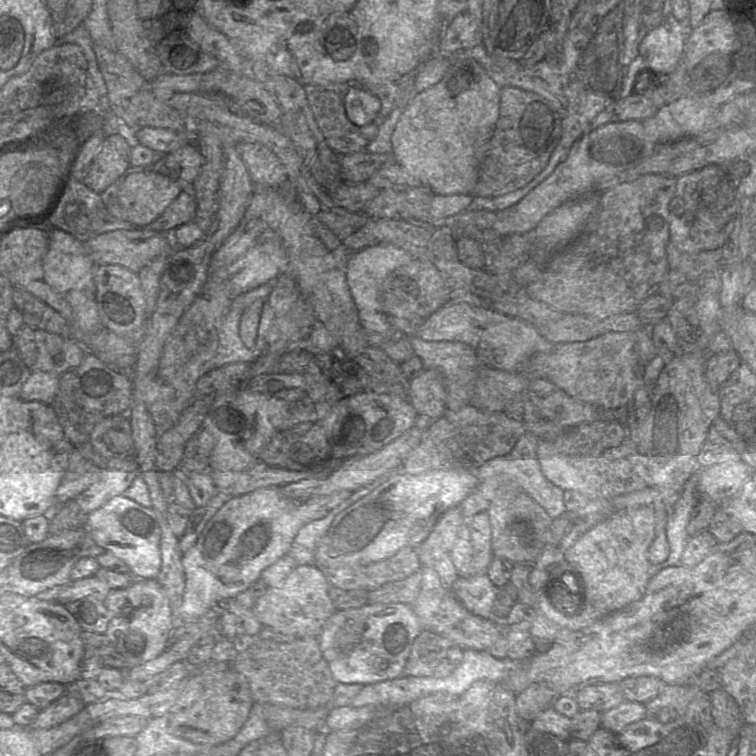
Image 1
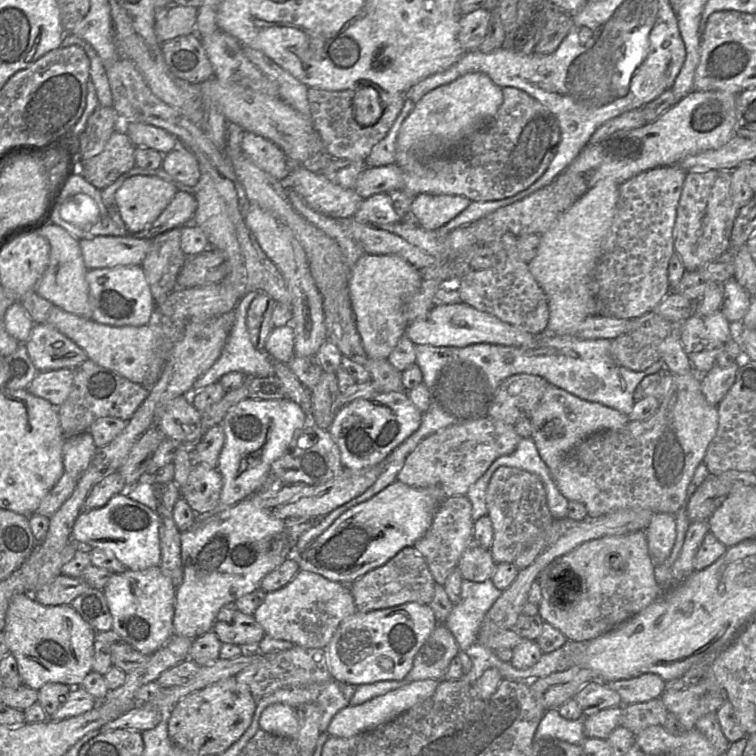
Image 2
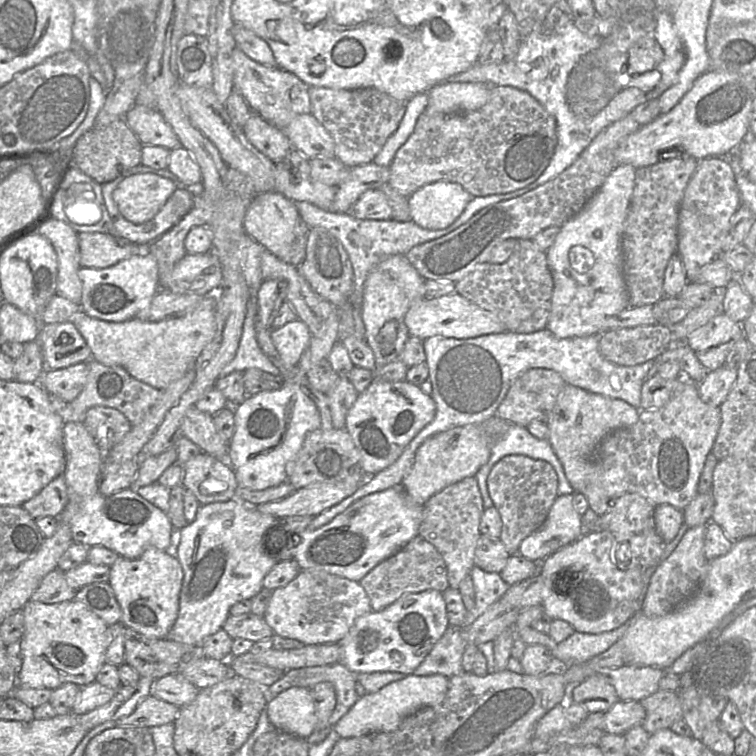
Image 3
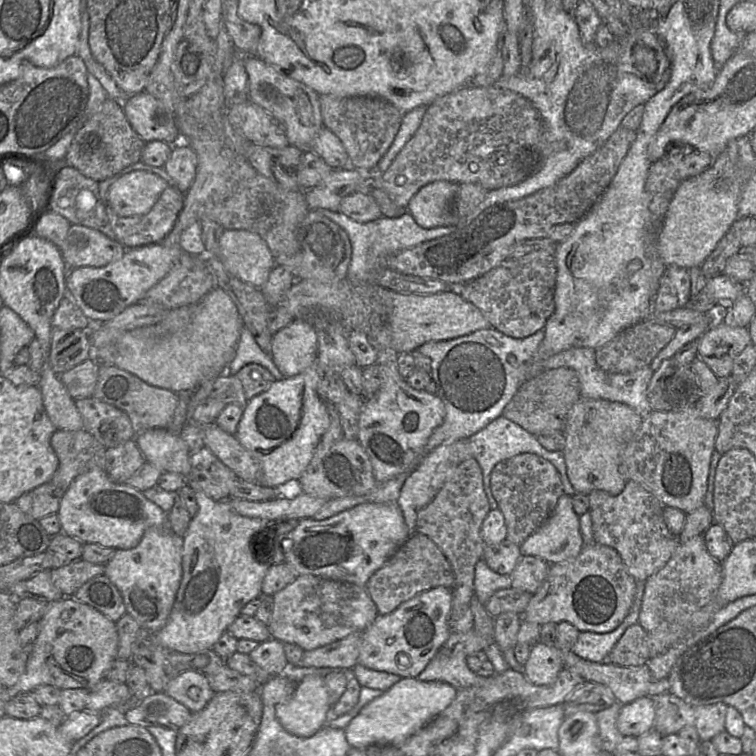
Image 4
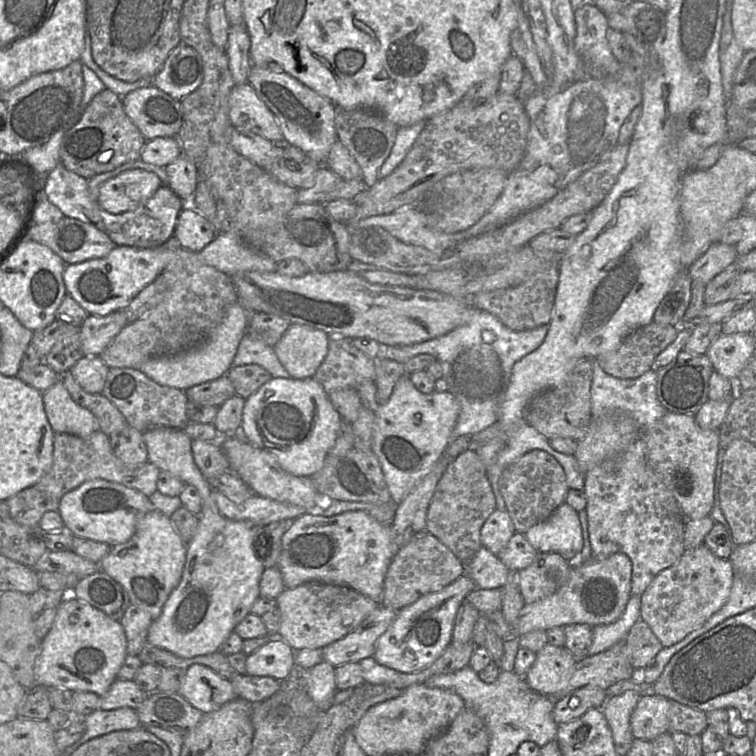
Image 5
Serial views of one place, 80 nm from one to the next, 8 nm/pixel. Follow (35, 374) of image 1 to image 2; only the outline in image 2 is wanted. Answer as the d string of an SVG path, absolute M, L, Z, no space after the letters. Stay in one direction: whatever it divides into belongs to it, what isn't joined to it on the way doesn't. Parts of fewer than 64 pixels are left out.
M74 369L39 371L27 389L53 405L61 405L69 396L74 382Z

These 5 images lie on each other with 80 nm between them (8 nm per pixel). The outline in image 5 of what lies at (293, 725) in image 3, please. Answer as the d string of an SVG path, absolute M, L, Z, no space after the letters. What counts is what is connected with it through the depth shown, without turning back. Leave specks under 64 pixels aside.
M322 661L309 669L308 694L321 713L333 705L333 696L337 692L335 668Z

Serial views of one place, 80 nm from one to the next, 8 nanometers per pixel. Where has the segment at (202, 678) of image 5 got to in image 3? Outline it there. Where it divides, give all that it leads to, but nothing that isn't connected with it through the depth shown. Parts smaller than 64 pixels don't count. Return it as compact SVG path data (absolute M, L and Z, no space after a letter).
M177 672L154 680L150 687L150 695L180 708L192 702L199 690Z

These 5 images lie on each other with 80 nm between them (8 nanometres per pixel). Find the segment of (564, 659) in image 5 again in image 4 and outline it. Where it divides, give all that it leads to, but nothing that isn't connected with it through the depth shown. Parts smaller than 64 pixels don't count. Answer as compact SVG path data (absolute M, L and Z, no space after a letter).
M538 642L530 647L529 658L523 665L523 673L535 685L553 683L564 668L559 648Z

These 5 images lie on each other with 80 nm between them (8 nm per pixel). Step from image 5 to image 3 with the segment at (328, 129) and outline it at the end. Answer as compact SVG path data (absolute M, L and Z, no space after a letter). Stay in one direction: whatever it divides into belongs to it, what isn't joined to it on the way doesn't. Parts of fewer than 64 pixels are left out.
M235 46L232 51L233 86L242 94L251 110L279 129L286 127L300 114L311 114L309 85L295 74L279 67L268 67L251 58Z

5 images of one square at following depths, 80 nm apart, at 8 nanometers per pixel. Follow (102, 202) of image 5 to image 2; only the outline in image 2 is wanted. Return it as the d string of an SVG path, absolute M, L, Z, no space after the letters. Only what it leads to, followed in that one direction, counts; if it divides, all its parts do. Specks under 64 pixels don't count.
M135 175L116 191L116 203L129 232L139 232L164 211L178 189L163 178Z

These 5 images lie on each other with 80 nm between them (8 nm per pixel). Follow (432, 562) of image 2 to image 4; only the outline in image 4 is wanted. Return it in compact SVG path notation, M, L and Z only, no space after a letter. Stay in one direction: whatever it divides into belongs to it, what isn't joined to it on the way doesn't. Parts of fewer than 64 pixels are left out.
M475 458L461 462L451 473L448 480L433 499L419 512L416 532L429 537L447 558L454 573L452 609L455 622L470 609L474 595L474 567L482 558L484 542L481 537L481 525L491 510L483 487L482 469Z

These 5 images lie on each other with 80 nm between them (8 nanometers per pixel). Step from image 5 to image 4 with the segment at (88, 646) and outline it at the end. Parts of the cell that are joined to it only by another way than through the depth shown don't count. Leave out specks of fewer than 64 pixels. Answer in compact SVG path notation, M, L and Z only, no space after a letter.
M63 597L57 601L50 601L49 608L38 622L39 631L29 653L26 668L18 681L7 687L6 703L15 696L41 685L52 685L59 689L91 689L105 678L108 668L116 659L118 648L118 633L114 621L84 602L73 597Z

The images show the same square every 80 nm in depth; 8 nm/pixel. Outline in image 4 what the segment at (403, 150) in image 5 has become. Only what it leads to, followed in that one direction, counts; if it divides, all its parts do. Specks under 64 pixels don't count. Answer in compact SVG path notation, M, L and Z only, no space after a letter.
M418 106L403 115L400 128L391 146L378 162L376 168L379 173L383 174L389 168L397 154L416 133L427 107L428 106Z

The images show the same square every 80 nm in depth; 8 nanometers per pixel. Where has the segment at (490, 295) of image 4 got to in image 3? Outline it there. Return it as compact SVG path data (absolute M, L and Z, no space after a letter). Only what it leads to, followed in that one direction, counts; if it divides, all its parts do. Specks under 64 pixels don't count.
M511 238L508 241L517 243L517 247L505 262L479 264L467 276L456 282L456 292L470 302L492 313L505 326L506 332L527 334L543 330L547 326L554 287L546 251L538 248L532 243L532 240Z

